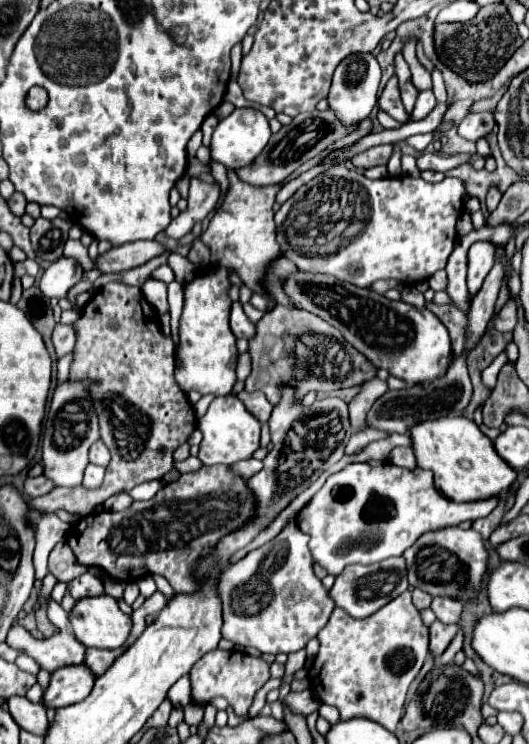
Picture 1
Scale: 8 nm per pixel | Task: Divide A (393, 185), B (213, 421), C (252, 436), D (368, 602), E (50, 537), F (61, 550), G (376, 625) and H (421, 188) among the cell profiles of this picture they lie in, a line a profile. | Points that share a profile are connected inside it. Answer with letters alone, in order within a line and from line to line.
A H
B C
D
E
F
G

